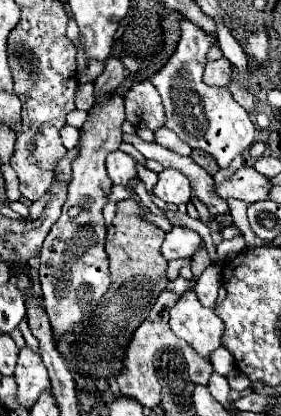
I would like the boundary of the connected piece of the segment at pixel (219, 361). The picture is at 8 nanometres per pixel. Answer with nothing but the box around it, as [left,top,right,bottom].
[212,347,234,375]

